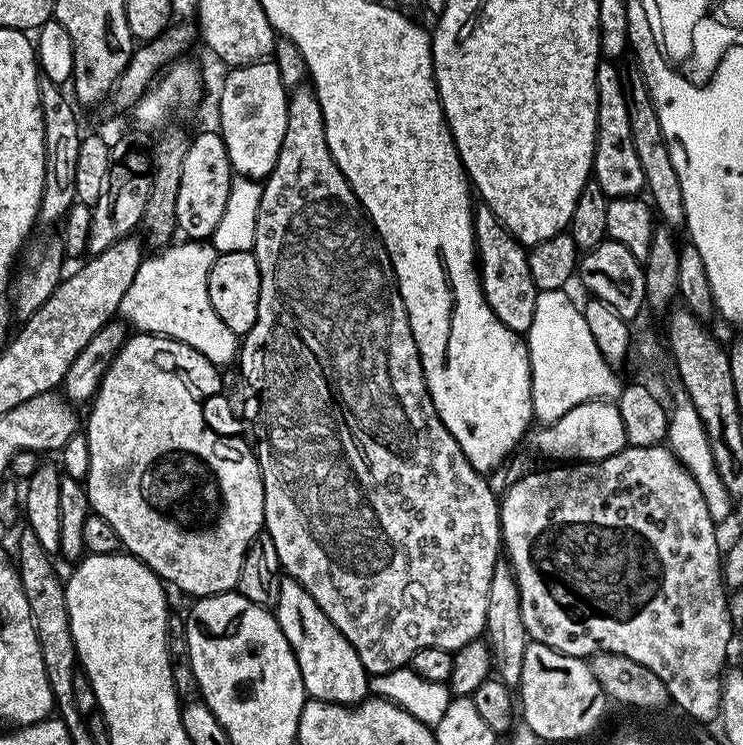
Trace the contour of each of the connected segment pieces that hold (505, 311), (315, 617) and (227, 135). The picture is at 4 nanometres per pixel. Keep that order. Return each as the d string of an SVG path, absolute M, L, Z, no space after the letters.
M487 206L473 211L472 225L476 235L476 254L480 273L480 288L484 291L490 310L506 326L515 332L526 334L534 322L536 297L534 278L530 278L530 266L525 245L519 244L504 228L504 224Z
M281 579L278 602L274 615L282 634L286 634L286 642L298 662L298 670L302 674L304 691L311 699L324 700L327 704L359 704L369 695L368 681L370 673L362 666L362 658L346 642L346 638L322 614L322 606L306 594L306 590L297 580Z
M265 58L254 64L241 64L233 67L232 72L224 80L220 88L220 125L218 131L226 146L226 154L230 158L230 166L237 177L246 180L263 182L274 170L278 162L278 154L282 150L282 138L286 138L288 125L289 89L282 82L282 74L278 74L275 59Z

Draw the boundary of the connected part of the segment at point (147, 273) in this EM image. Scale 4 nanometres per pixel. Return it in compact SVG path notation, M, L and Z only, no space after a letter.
M209 241L182 242L173 243L154 257L141 261L134 281L122 296L119 315L141 333L170 337L198 350L212 364L225 366L237 357L240 340L210 303L209 274L217 250Z

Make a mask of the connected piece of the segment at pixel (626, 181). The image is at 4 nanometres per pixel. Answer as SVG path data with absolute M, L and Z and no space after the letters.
M601 62L596 67L596 149L592 159L592 176L613 200L640 196L645 191L642 165L638 162L634 138L630 135L630 110L622 94L620 70L612 62Z

